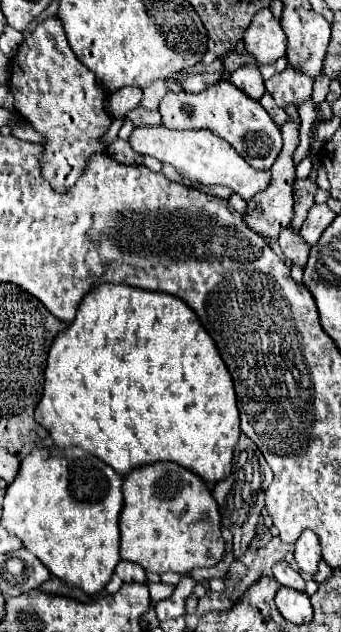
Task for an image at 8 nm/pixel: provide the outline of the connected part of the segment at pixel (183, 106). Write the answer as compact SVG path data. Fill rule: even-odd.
M222 80L204 92L170 92L160 102L162 124L166 128L206 128L218 138L226 140L252 168L270 170L276 156L282 150L282 136L270 114L260 106L260 102L248 98L242 90L234 88L230 80Z

